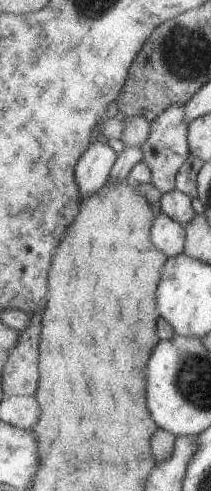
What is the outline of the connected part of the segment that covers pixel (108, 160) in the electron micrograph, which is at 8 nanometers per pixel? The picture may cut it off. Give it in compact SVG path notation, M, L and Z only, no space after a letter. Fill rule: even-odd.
M96 140L91 142L74 166L74 181L80 199L88 197L105 184L116 158L117 155L107 144Z

